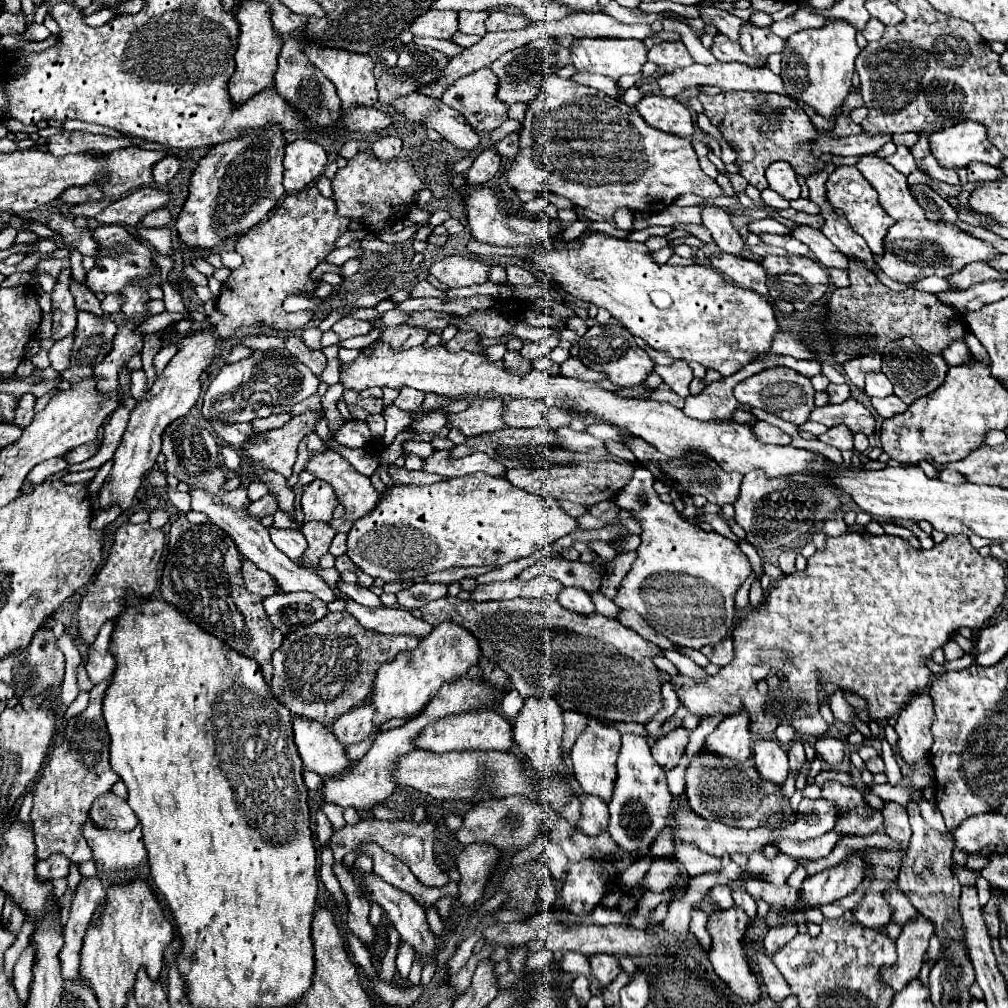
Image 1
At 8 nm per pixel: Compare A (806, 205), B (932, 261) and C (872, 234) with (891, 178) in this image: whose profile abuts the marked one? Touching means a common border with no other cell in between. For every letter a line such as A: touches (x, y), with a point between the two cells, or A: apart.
A: apart
B: touches (911, 219)
C: touches (875, 193)

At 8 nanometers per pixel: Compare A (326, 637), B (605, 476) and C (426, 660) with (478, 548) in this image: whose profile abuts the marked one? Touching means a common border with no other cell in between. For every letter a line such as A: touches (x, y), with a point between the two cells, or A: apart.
A: apart
B: touches (529, 492)
C: apart

